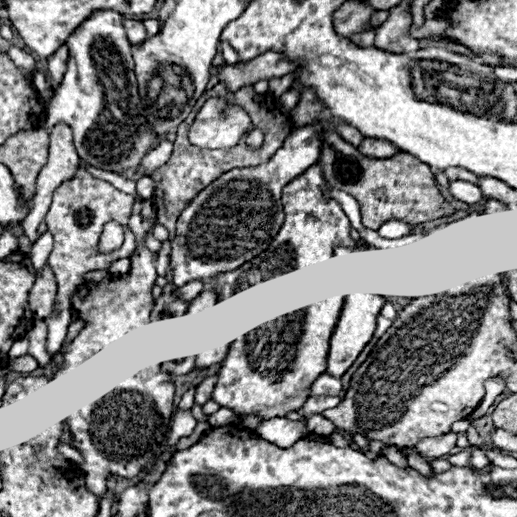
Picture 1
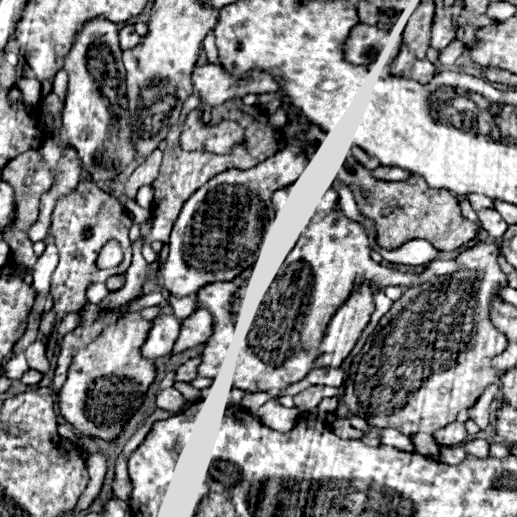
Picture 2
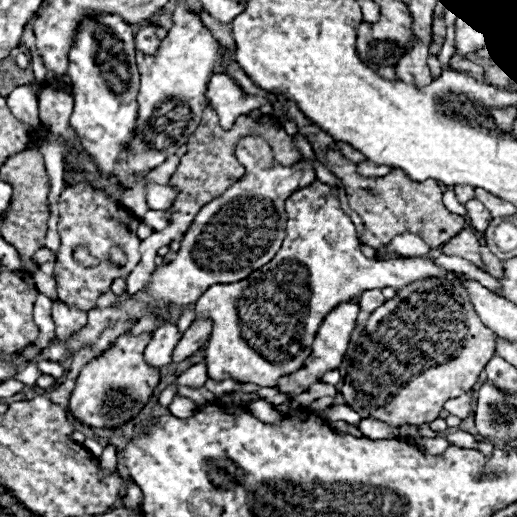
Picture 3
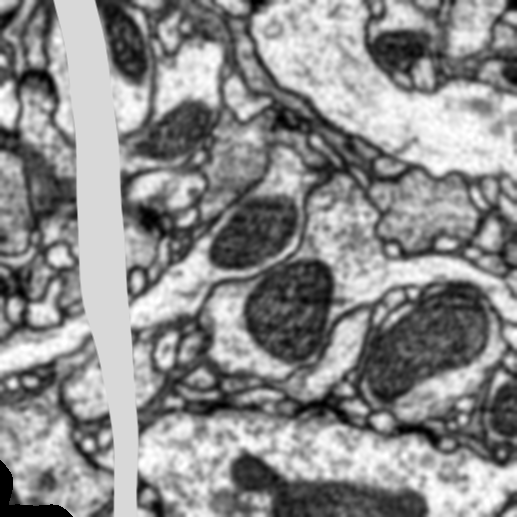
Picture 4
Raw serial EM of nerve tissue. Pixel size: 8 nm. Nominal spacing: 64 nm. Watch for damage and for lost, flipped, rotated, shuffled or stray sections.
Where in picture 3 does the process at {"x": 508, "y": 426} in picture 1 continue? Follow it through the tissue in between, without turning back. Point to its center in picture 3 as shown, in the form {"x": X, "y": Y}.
{"x": 507, "y": 377}

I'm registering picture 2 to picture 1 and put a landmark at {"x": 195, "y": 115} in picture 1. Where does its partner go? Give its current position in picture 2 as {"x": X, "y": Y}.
{"x": 181, "y": 120}

